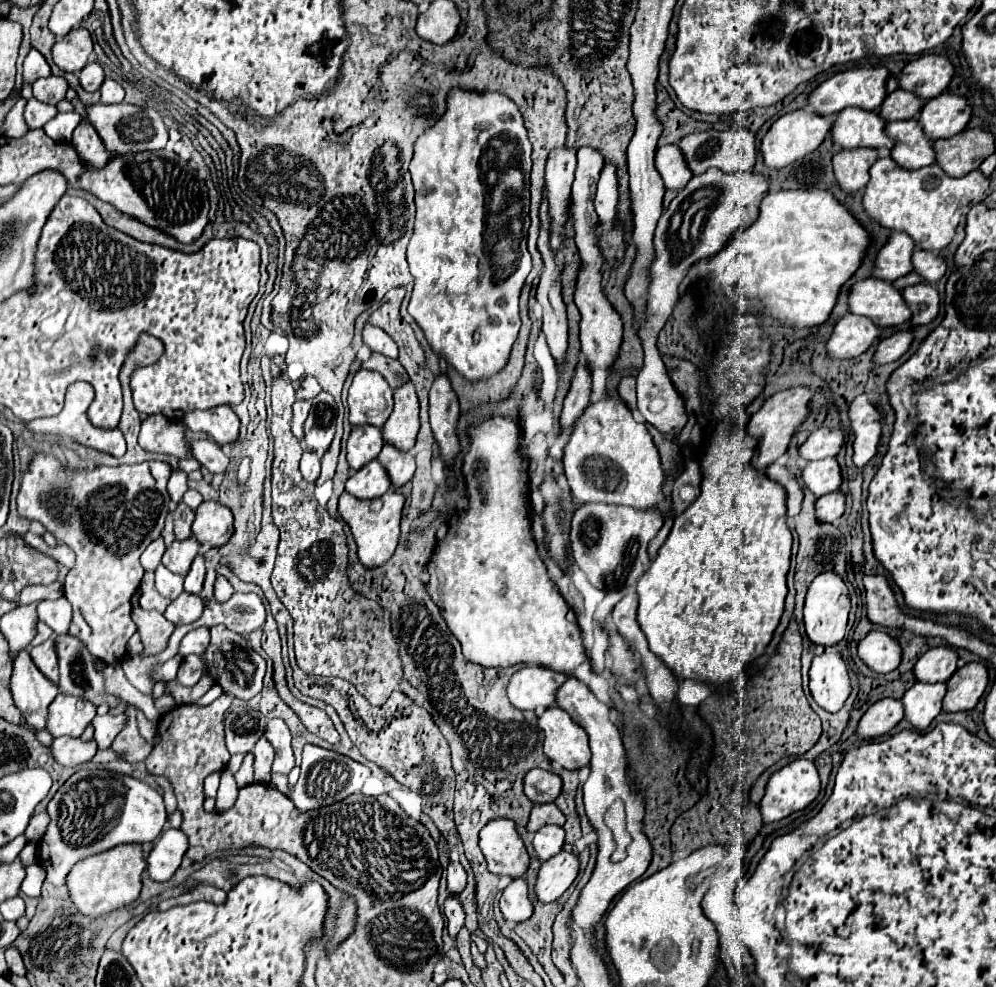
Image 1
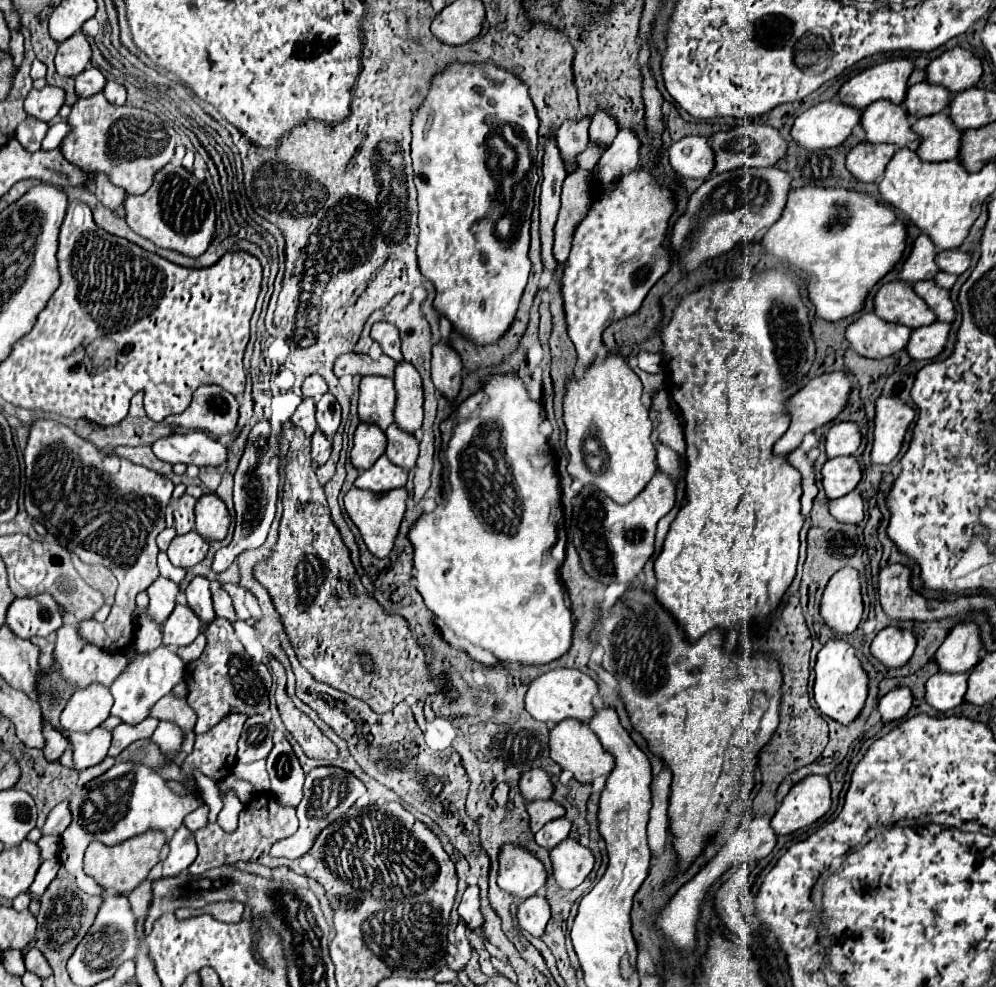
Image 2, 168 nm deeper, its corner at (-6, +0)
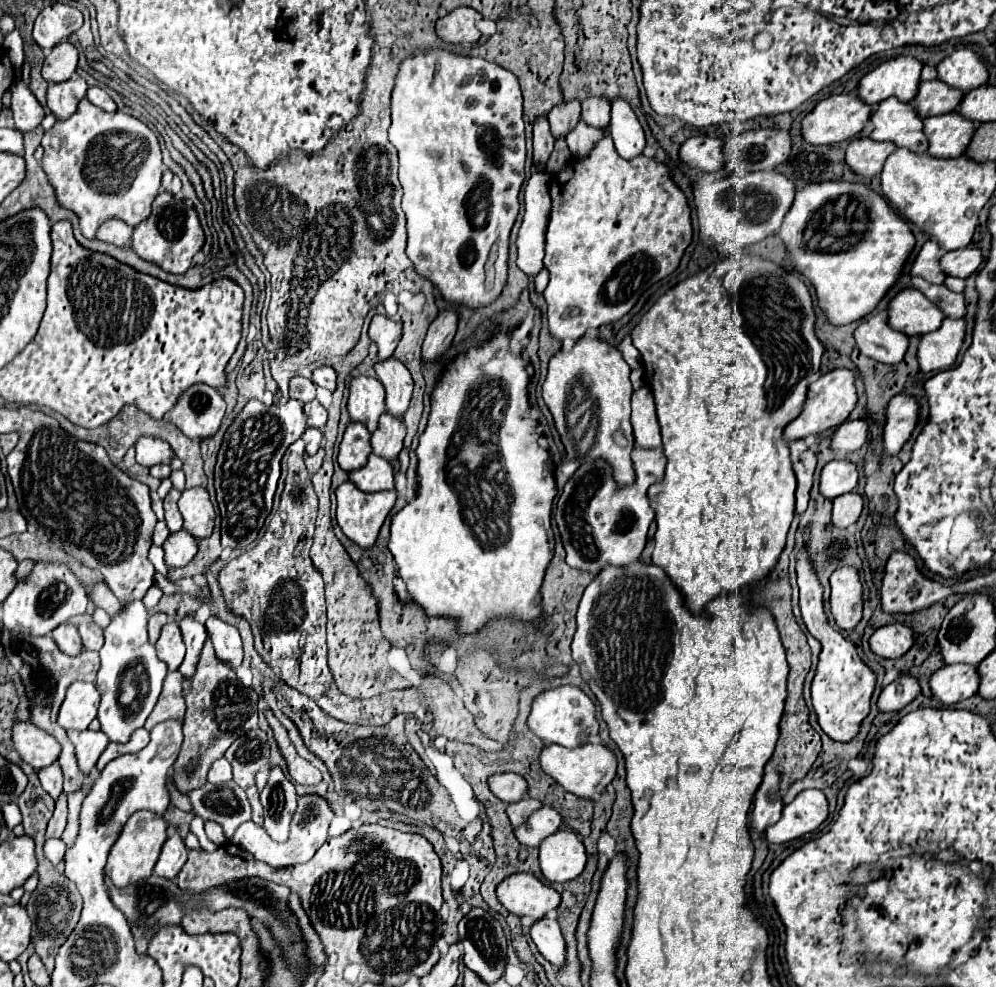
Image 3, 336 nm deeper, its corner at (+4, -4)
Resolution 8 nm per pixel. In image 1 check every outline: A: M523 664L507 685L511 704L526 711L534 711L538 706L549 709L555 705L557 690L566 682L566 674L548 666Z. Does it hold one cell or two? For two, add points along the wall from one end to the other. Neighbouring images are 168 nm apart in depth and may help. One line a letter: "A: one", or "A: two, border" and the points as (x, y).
A: one

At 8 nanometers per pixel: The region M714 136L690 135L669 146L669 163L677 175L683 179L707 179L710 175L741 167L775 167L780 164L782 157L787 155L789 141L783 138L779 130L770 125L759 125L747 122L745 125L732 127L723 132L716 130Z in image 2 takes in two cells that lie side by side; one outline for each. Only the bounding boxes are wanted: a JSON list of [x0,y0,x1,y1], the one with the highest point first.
[[709,122,790,175],[669,135,714,179]]

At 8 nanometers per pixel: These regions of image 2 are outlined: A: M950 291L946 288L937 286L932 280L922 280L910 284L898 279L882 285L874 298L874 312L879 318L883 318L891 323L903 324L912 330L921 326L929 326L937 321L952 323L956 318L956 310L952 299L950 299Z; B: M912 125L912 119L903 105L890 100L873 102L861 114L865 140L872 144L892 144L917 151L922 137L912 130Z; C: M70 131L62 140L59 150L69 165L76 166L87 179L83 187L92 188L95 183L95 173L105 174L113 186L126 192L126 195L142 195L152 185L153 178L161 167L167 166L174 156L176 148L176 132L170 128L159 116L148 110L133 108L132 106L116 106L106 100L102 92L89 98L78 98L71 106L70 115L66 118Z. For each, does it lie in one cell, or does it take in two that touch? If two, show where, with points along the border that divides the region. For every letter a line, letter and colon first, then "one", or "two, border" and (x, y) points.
A: two, border (913, 285), (913, 289), (927, 303), (938, 320)
B: one
C: one

